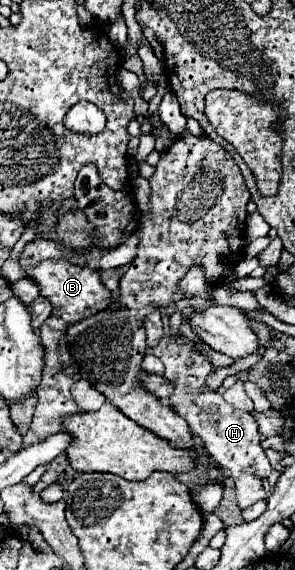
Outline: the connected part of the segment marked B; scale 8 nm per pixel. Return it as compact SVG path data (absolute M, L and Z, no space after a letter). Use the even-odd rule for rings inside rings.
M43 261L37 267L29 267L27 275L39 283L41 295L51 301L51 305L55 307L53 313L63 317L67 325L97 315L99 311L107 309L111 303L111 291L101 283L101 275L97 269L79 267L69 261Z

